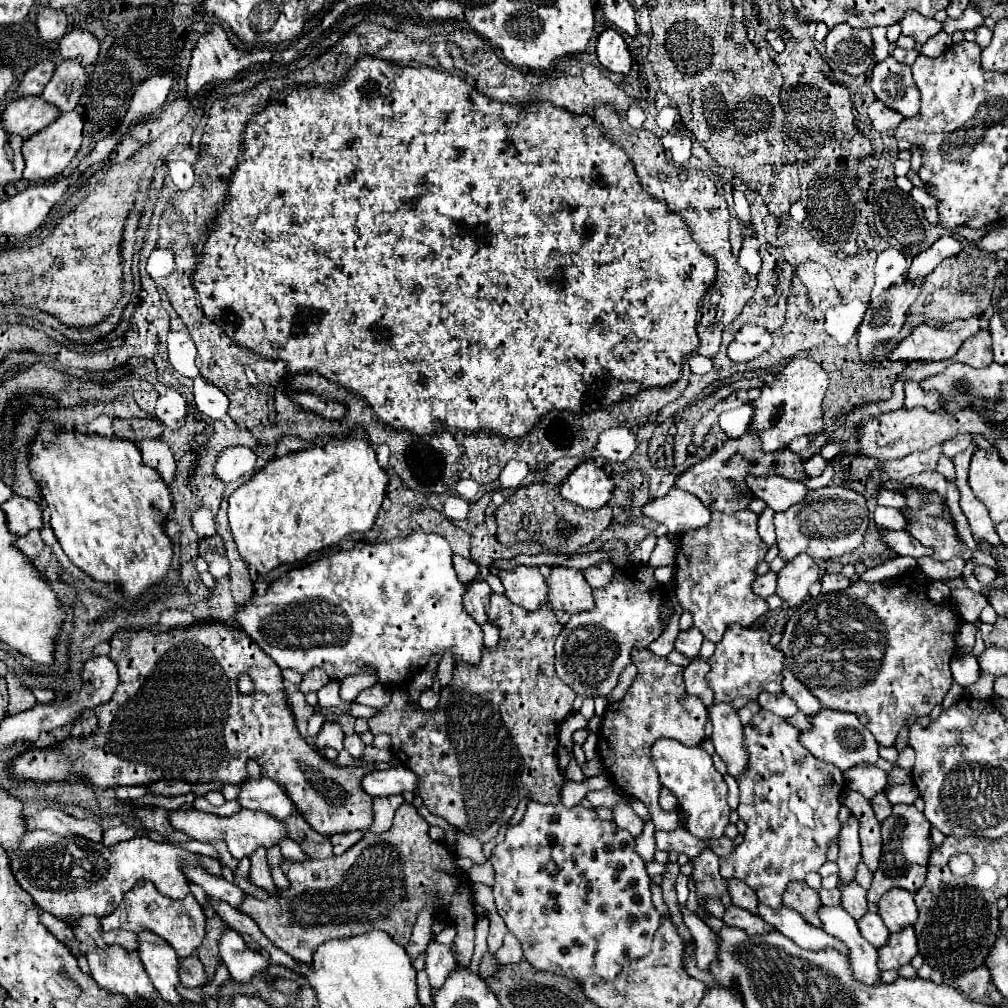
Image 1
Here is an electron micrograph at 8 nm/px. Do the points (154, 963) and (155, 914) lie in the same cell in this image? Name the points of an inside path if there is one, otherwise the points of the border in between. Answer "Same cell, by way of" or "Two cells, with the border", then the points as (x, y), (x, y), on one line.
Two cells, with the border (138, 934), (146, 930), (154, 932), (161, 939), (165, 939), (180, 958)

